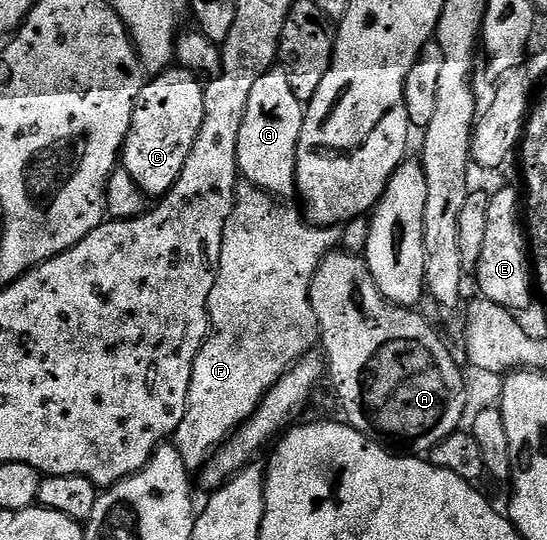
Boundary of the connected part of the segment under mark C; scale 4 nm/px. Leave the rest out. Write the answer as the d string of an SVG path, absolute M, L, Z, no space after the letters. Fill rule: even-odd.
M170 67L164 73L146 80L139 91L139 99L135 103L133 122L127 131L125 146L121 149L120 164L139 183L146 198L160 199L171 191L171 187L179 179L183 167L187 163L187 155L195 147L195 139L199 135L199 127L203 127L203 103L205 102L205 85L196 76L190 75L180 67Z

